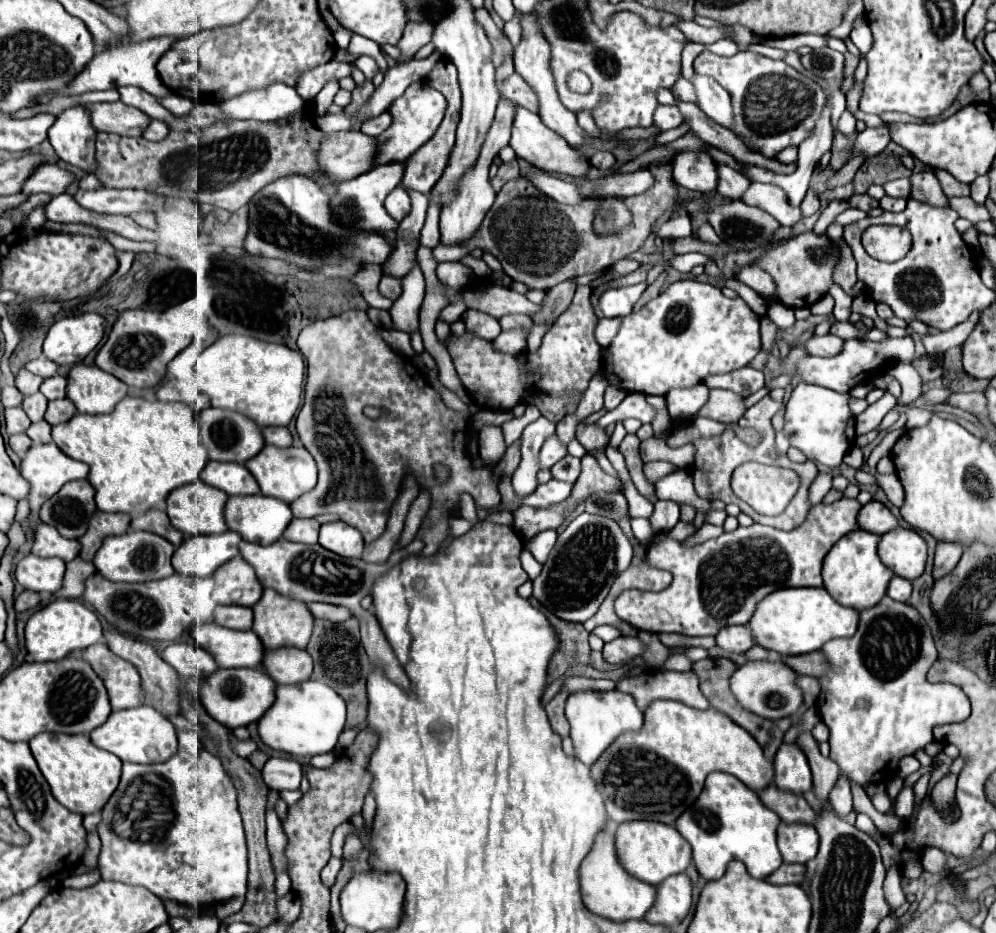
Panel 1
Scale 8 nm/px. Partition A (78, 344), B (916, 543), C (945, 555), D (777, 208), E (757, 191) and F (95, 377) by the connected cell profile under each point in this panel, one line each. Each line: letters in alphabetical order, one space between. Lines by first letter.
A
B
C
D E
F

